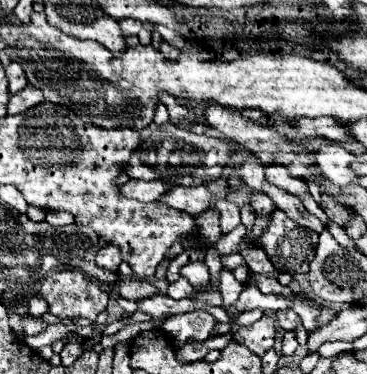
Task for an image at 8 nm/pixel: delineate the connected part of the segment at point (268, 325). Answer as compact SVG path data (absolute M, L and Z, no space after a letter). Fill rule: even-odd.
M266 315L264 319L256 321L254 325L248 325L248 327L242 327L242 325L232 323L230 333L232 333L232 337L234 337L240 345L248 347L252 353L256 353L258 357L262 357L270 347L274 347L276 321Z

